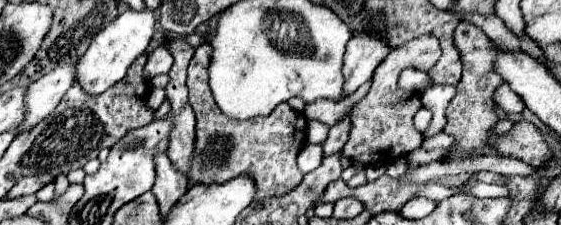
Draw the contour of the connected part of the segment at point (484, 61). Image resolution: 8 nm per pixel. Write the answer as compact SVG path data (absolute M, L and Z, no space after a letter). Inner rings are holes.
M460 21L454 31L454 45L460 49L464 71L458 83L458 93L446 109L444 133L454 137L454 145L450 147L448 159L464 159L472 157L472 149L480 149L484 145L490 145L490 141L496 141L496 135L490 133L492 127L498 123L498 115L494 111L494 91L498 89L498 85L504 83L504 79L494 71L494 43L480 27Z

